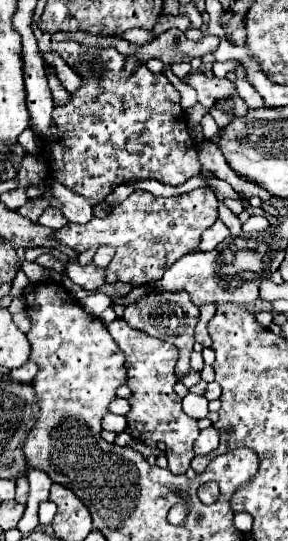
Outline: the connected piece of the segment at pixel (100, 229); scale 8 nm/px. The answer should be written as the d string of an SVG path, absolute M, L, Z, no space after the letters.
M194 189L192 193L158 199L148 191L134 191L126 201L112 209L104 219L92 219L86 225L70 223L56 231L56 239L76 251L98 249L112 245L116 249L114 259L106 267L106 283L132 283L146 285L162 279L164 271L174 265L182 255L192 253L200 243L200 235L218 219L218 199L212 189Z

